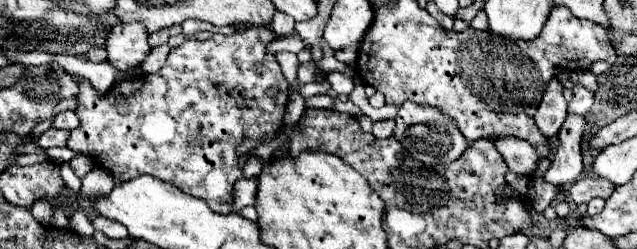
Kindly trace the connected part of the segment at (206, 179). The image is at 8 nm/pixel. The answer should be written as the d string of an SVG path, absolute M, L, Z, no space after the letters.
M262 25L234 35L212 35L212 39L206 41L186 39L180 47L170 49L160 71L114 83L106 93L94 89L88 79L78 77L80 91L76 95L78 107L74 113L80 119L80 127L70 131L68 149L76 155L90 157L118 181L136 175L152 175L170 181L184 193L204 199L216 213L232 213L234 183L244 177L238 147L244 139L254 139L258 143L274 141L276 131L282 129L284 121L288 81L274 55L266 51L268 41L272 39L272 31Z

